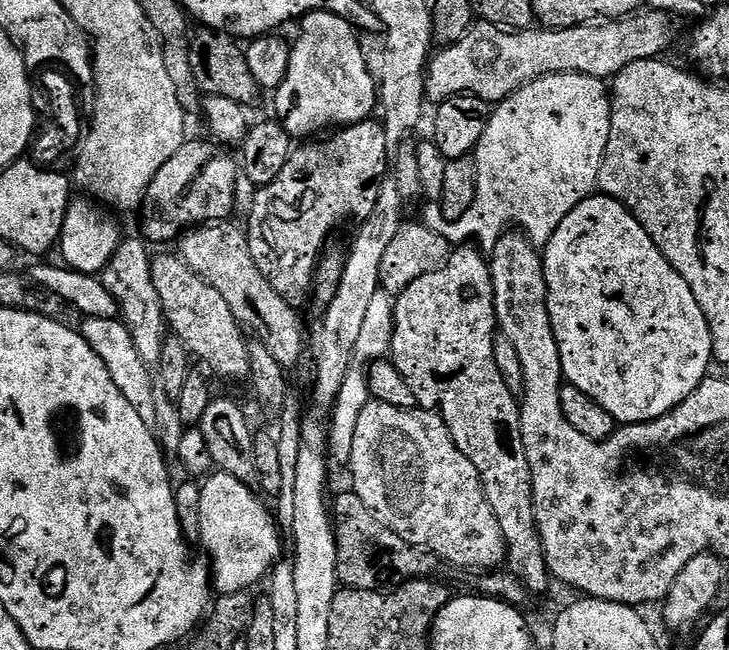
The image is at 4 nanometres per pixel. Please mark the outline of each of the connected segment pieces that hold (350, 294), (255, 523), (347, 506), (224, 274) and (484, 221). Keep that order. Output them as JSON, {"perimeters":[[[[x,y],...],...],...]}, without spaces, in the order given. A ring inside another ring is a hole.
{"perimeters":[[[[395,180],[384,181],[378,194],[378,202],[374,202],[374,210],[365,220],[359,221],[356,237],[352,245],[346,248],[342,282],[334,294],[334,298],[323,309],[324,325],[320,328],[320,353],[316,356],[316,389],[312,392],[312,400],[318,407],[331,410],[336,404],[338,390],[342,390],[342,382],[346,382],[346,374],[354,366],[356,360],[356,343],[366,319],[366,310],[374,299],[374,294],[381,291],[380,270],[382,258],[386,254],[386,246],[394,240],[394,234],[400,229],[406,205],[402,194],[398,194]]],[[[213,471],[213,476],[205,483],[201,483],[201,530],[199,543],[204,544],[208,556],[212,559],[210,563],[210,580],[215,591],[220,594],[231,594],[233,592],[244,592],[252,590],[260,579],[271,573],[277,560],[281,559],[280,532],[276,529],[276,520],[268,513],[268,508],[263,504],[265,501],[249,485],[244,484],[234,474],[229,472]]],[[[345,490],[337,500],[335,497],[330,513],[336,530],[336,549],[338,550],[336,579],[343,587],[378,592],[381,590],[395,590],[410,580],[443,577],[442,574],[446,571],[446,565],[439,556],[434,555],[433,552],[425,552],[423,548],[414,548],[412,545],[407,544],[401,536],[394,534],[394,530],[387,528],[372,513],[370,506],[366,506],[366,502],[362,502],[362,498],[358,498],[356,492]]],[[[213,222],[201,224],[191,230],[185,231],[178,241],[178,255],[180,259],[194,270],[222,298],[226,298],[226,306],[234,314],[234,318],[240,323],[241,328],[247,330],[255,339],[266,346],[278,360],[281,367],[291,370],[304,356],[304,328],[300,325],[301,313],[291,308],[270,286],[266,274],[258,270],[258,262],[250,254],[248,237],[245,229],[233,222]]],[[[577,72],[543,76],[541,80],[518,89],[515,96],[503,101],[502,108],[504,116],[496,111],[489,115],[486,130],[476,144],[474,206],[470,206],[470,210],[466,210],[466,214],[457,220],[448,220],[439,210],[422,216],[423,224],[442,234],[449,245],[464,246],[475,242],[481,249],[491,250],[513,226],[523,232],[533,244],[547,245],[554,230],[558,230],[562,218],[566,218],[574,206],[597,191],[612,125],[612,97],[605,81]]]]}

